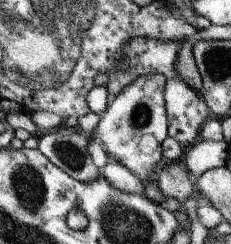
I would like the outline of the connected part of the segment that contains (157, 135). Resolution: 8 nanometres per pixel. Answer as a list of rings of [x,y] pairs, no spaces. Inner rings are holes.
[[[160,73],[138,75],[110,97],[107,107],[99,116],[92,136],[103,146],[110,161],[120,162],[140,181],[156,180],[156,172],[160,170],[160,142],[167,137],[167,118],[163,100],[165,76]]]

